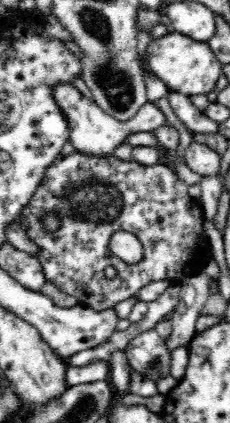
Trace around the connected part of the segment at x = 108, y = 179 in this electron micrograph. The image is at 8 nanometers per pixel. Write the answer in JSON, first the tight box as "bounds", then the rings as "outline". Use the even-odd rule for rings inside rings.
{"bounds":[17,151,212,311],"outline":[[[79,151],[72,152],[67,156],[61,156],[50,168],[47,169],[43,180],[40,182],[40,185],[36,188],[34,195],[32,196],[32,214],[28,217],[20,217],[17,219],[18,222],[22,224],[23,229],[28,234],[28,237],[37,245],[40,249],[35,256],[38,258],[38,261],[42,264],[43,272],[46,278],[46,281],[53,283],[56,287],[59,287],[64,293],[75,297],[78,301],[78,304],[83,307],[90,307],[94,311],[104,311],[110,310],[115,304],[120,303],[121,301],[127,300],[129,297],[138,294],[138,291],[142,287],[146,287],[148,283],[152,281],[160,281],[160,279],[169,279],[170,282],[180,282],[185,277],[193,276],[194,274],[200,273],[206,267],[208,261],[212,260],[212,247],[208,244],[208,237],[204,235],[205,231],[202,228],[204,215],[202,214],[202,209],[200,208],[200,201],[192,199],[188,196],[188,185],[184,180],[178,178],[176,172],[173,169],[170,169],[168,166],[163,163],[158,163],[156,165],[142,165],[134,159],[130,160],[120,160],[113,155],[104,155],[104,157],[90,157],[89,155],[84,155]],[[56,211],[58,218],[60,218],[60,229],[58,231],[45,231],[41,227],[41,218],[42,214],[46,212]],[[117,231],[127,231],[128,233],[133,233],[138,237],[142,246],[144,246],[144,259],[140,263],[126,263],[120,258],[116,258],[109,248],[110,237],[113,233]],[[108,265],[113,265],[117,270],[117,277],[113,279],[108,279],[104,276],[104,269]]]}

